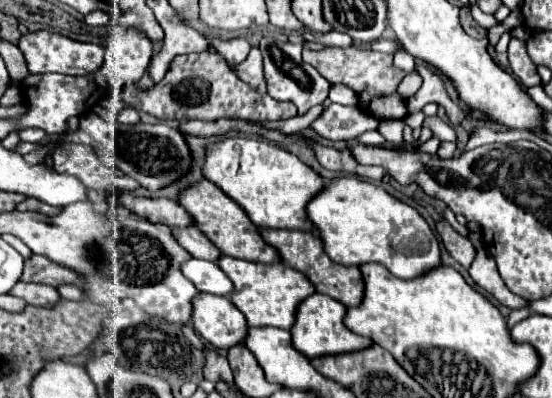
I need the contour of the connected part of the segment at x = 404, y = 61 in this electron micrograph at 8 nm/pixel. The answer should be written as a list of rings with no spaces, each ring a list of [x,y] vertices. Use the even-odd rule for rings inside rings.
[[[402,45],[396,47],[394,51],[394,65],[398,65],[398,69],[406,69],[406,73],[414,71],[414,57],[402,49]]]

